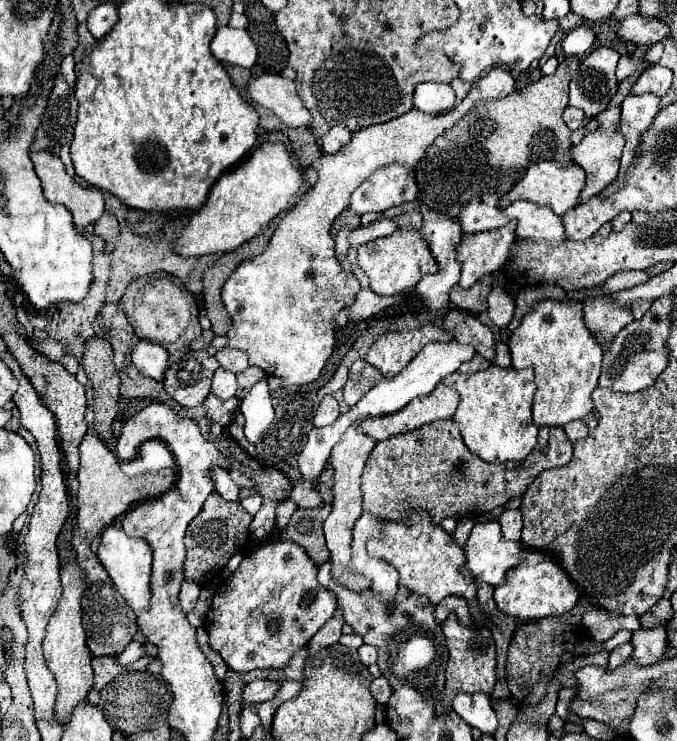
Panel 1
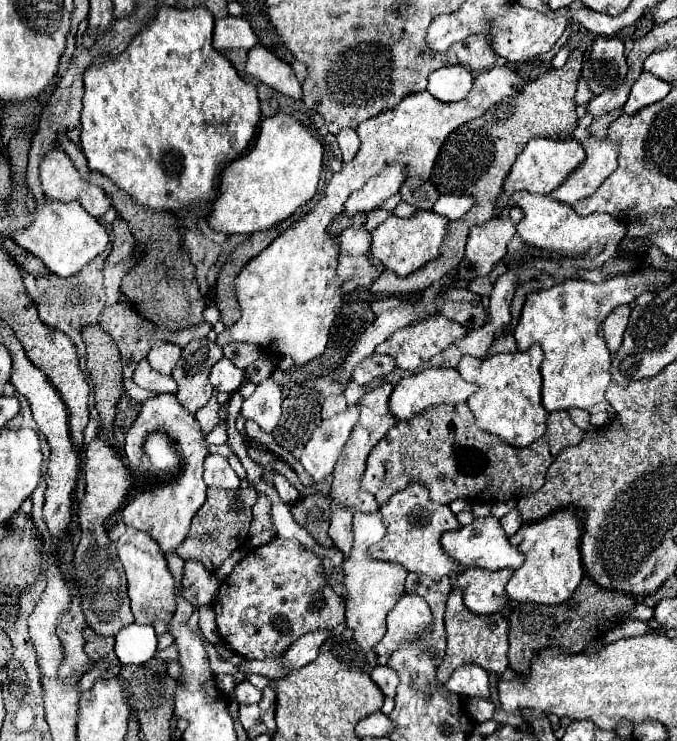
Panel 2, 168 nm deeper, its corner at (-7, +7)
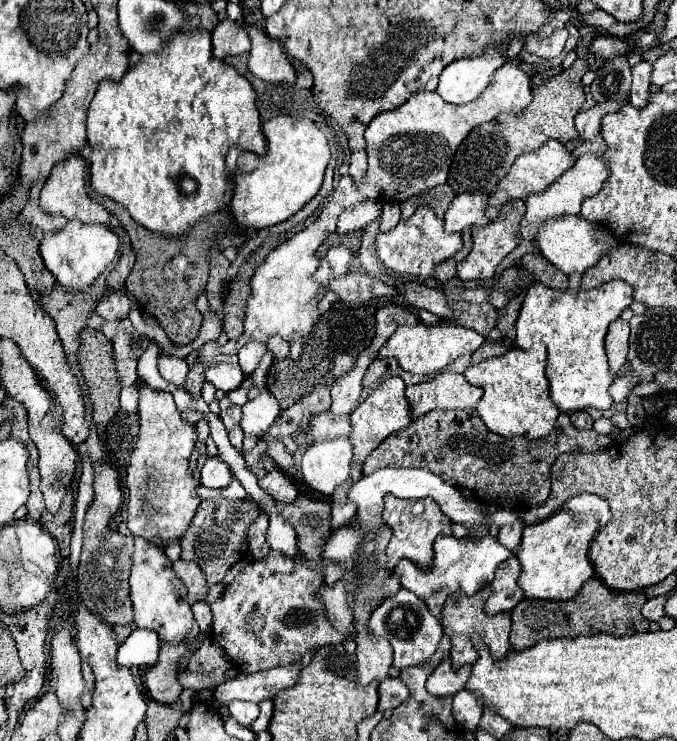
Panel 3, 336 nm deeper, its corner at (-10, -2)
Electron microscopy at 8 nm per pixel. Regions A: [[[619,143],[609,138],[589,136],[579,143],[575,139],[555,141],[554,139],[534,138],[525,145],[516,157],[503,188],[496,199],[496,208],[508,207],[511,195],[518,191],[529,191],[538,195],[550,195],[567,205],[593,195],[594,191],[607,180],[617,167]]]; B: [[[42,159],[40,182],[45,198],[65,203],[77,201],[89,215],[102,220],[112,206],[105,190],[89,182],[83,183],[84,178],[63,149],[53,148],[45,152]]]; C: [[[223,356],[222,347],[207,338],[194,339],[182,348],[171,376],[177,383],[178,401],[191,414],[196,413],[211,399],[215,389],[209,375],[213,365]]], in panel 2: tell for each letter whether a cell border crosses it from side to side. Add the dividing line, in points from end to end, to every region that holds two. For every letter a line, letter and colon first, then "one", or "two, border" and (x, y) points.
A: two, border (580, 142), (585, 158), (562, 184), (549, 194)
B: one
C: one

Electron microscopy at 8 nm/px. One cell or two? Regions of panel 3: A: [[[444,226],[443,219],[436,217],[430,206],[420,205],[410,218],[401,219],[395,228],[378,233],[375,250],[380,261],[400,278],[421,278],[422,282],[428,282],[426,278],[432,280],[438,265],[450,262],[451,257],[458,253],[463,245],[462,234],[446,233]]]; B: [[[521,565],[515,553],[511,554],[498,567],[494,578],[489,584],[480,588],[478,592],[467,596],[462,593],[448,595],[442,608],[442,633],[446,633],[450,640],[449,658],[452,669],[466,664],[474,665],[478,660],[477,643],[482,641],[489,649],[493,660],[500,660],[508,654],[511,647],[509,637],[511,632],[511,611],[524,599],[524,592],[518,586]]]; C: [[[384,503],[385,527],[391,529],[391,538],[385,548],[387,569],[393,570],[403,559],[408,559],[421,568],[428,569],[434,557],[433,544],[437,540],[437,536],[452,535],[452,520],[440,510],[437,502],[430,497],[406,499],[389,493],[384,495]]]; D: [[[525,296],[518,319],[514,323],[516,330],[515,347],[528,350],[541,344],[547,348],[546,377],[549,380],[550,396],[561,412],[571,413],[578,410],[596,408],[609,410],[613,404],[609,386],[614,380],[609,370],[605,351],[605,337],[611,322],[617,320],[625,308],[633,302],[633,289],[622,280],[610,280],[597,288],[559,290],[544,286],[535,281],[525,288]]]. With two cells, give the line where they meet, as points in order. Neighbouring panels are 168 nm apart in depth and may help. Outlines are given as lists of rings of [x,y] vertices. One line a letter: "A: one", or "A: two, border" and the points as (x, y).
A: one
B: two, border (489, 584), (490, 592), (484, 602), (484, 609), (489, 614), (498, 611), (510, 612)
C: one
D: one

